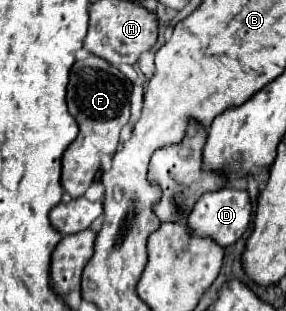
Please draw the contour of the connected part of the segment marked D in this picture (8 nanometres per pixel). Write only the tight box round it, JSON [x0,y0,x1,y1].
[187,188,253,246]

